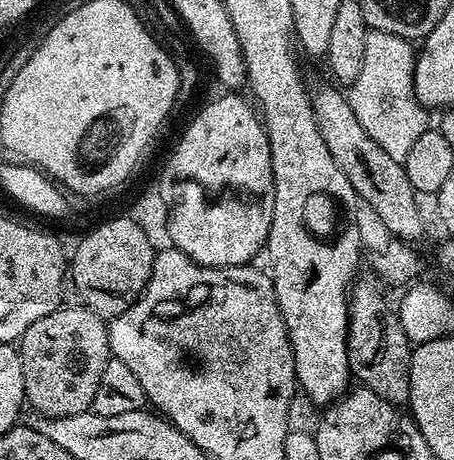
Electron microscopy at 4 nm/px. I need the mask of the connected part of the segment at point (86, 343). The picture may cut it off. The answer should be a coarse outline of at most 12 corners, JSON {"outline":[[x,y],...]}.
{"outline":[[63,306],[20,341],[26,404],[91,411],[107,321]]}

